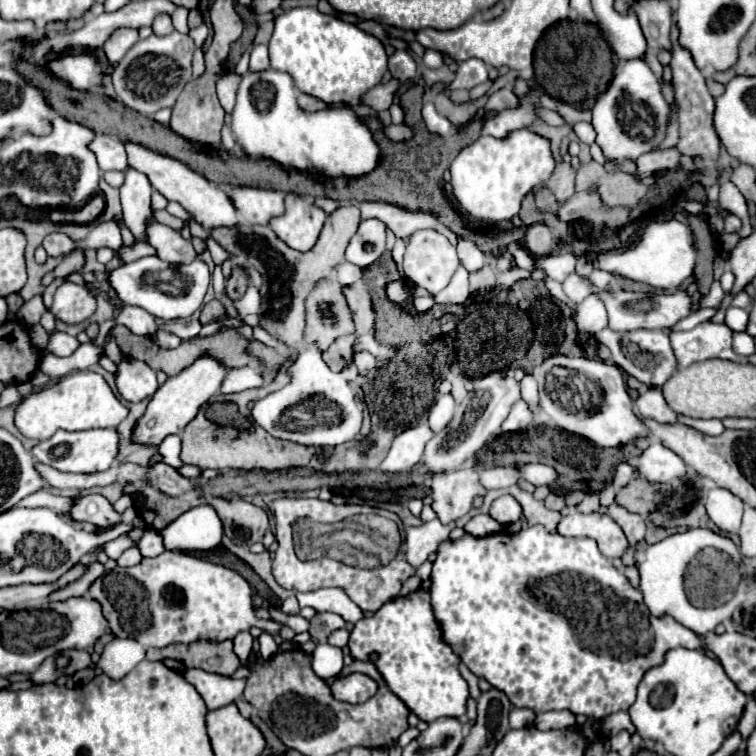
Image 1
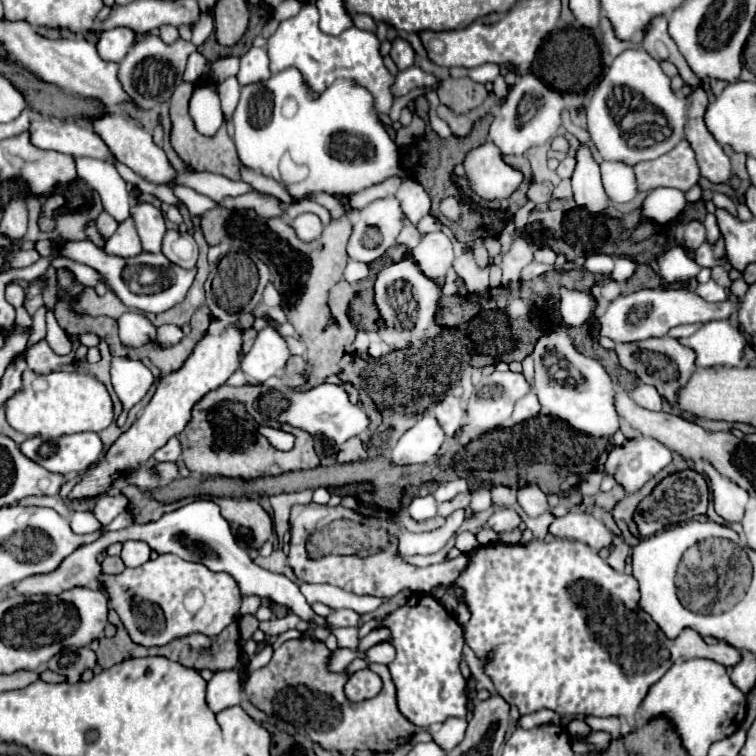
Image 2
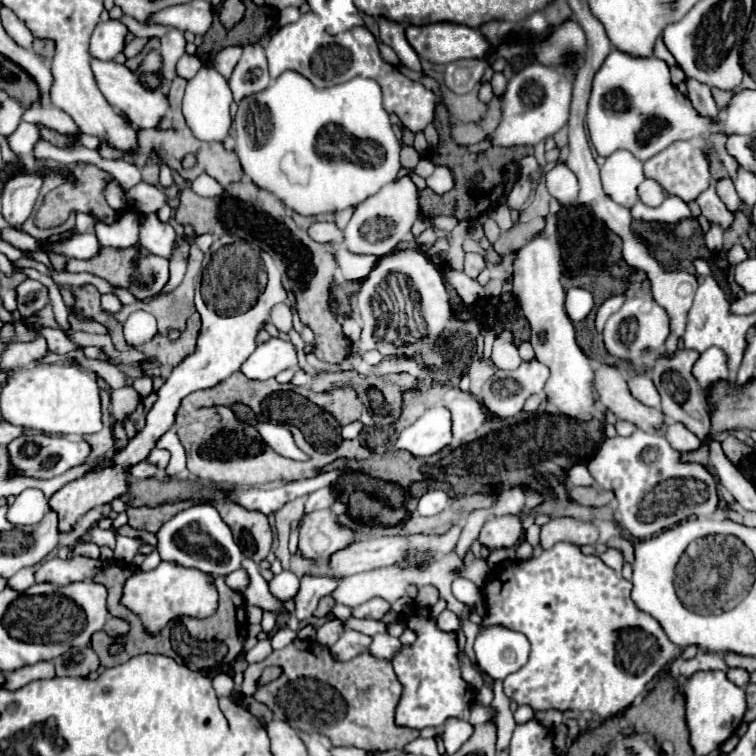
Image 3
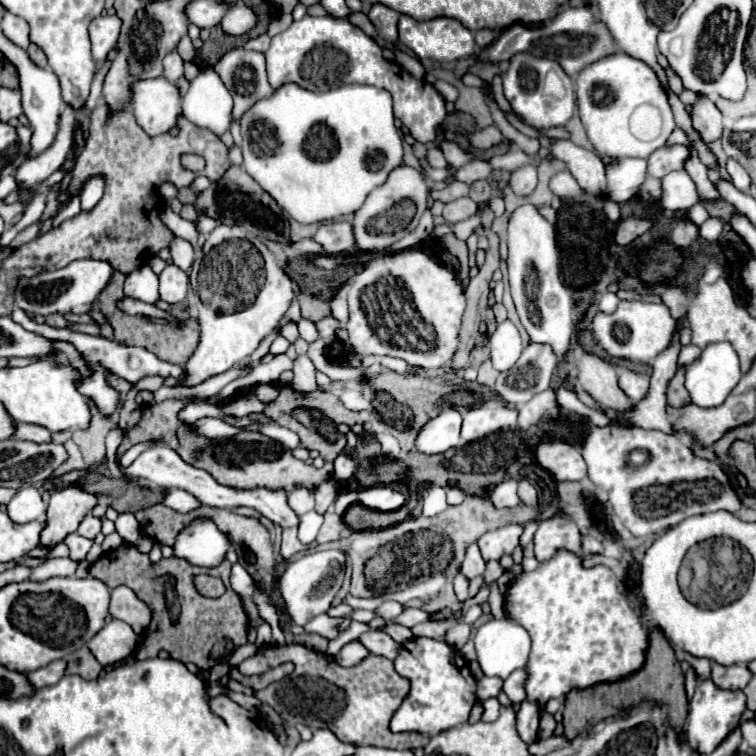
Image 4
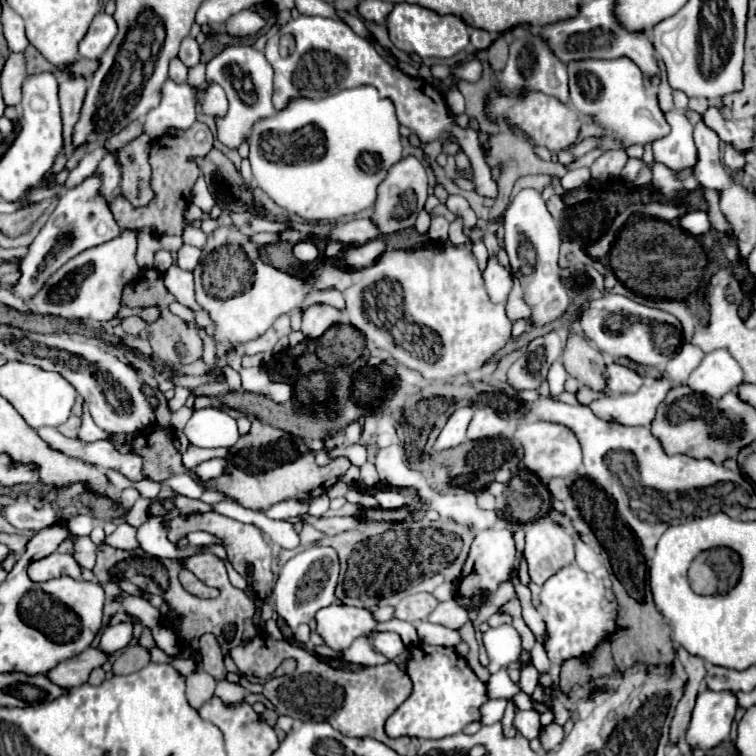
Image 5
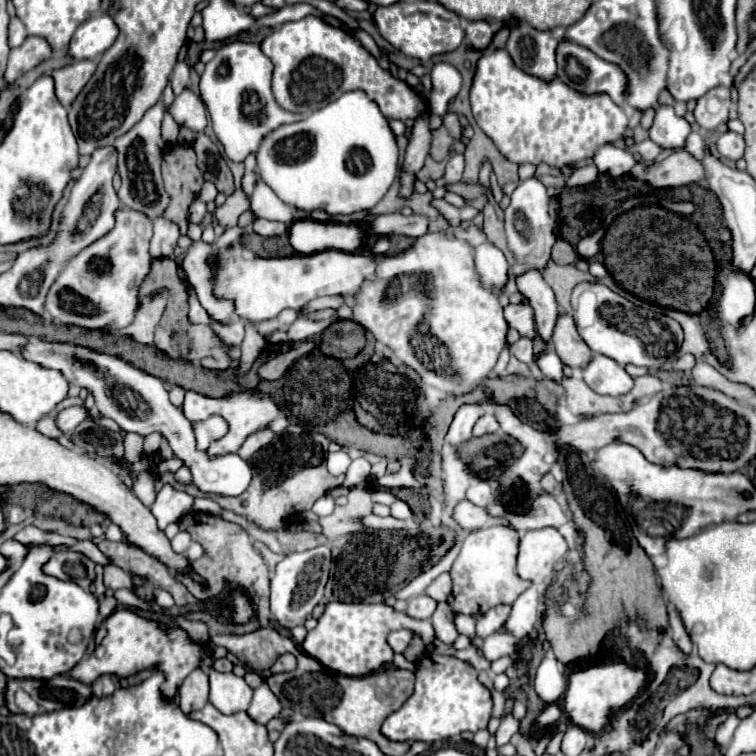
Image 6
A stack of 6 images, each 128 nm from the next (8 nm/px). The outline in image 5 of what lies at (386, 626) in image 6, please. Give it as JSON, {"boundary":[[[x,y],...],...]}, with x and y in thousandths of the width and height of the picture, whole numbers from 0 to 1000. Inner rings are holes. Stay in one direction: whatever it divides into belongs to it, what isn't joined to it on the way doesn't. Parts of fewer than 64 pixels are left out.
{"boundary":[[[439,799],[434,804],[426,804],[418,812],[418,828],[421,828],[421,839],[429,844],[429,849],[439,857],[439,860],[458,860],[474,841],[495,841],[492,833],[497,828],[492,812],[481,804],[468,804],[468,802],[447,802]],[[563,820],[553,828],[553,841],[561,852],[590,854],[590,857],[603,857],[611,849],[606,833],[598,833],[598,831],[582,828],[582,825],[569,825]]]}

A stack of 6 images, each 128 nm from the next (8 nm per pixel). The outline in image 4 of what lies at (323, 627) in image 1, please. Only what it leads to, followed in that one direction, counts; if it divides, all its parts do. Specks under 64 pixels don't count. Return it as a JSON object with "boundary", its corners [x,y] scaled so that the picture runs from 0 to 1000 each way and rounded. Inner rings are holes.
{"boundary":[[[505,796],[500,804],[497,804],[497,815],[508,817],[508,820],[516,820],[516,817],[524,817],[529,810],[532,810],[532,799],[526,796]]]}

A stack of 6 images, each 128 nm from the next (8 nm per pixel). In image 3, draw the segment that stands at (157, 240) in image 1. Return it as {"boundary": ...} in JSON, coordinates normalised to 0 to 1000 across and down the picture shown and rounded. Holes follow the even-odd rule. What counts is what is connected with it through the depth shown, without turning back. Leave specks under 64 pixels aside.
{"boundary":[[[235,312],[233,315],[233,328],[230,336],[225,341],[225,360],[228,360],[228,370],[222,373],[222,381],[217,381],[214,389],[228,386],[243,368],[246,360],[246,349],[249,349],[249,339],[251,339],[251,320],[246,312]]]}

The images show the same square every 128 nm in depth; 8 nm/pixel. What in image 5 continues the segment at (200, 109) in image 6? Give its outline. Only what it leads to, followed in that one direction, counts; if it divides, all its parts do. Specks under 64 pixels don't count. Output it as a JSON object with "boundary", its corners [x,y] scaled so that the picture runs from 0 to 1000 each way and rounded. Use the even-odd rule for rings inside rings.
{"boundary":[[[220,106],[214,114],[214,130],[206,143],[190,153],[190,172],[204,185],[222,172],[249,172],[259,161],[257,119],[249,111],[233,111]]]}

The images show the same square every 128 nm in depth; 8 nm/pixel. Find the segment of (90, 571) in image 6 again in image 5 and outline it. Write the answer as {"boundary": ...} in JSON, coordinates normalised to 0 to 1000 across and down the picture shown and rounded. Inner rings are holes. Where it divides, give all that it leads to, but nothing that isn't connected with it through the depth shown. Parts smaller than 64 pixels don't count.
{"boundary":[[[71,730],[56,741],[45,741],[37,746],[37,765],[42,770],[61,770],[79,762],[93,762],[98,767],[106,765],[106,749],[93,733]]]}

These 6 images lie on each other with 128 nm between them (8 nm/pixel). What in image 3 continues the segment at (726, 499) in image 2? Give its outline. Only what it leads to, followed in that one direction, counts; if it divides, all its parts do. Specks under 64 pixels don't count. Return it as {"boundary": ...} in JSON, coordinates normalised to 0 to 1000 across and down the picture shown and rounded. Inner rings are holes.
{"boundary":[[[897,558],[886,561],[886,563],[878,569],[878,574],[884,577],[886,590],[889,590],[892,595],[897,595],[897,598],[915,598],[915,595],[923,595],[926,587],[929,587],[915,571],[910,571],[910,566],[905,566],[905,563],[897,561]]]}

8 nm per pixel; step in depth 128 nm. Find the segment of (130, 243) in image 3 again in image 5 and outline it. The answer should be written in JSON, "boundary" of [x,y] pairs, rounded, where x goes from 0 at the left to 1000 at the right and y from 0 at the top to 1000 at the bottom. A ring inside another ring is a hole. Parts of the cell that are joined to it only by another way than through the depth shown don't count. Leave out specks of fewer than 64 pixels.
{"boundary":[[[140,204],[132,212],[132,217],[127,222],[127,233],[132,235],[132,251],[130,251],[132,259],[143,259],[143,262],[151,259],[153,251],[156,251],[156,246],[159,246],[159,225],[153,220],[151,206]]]}

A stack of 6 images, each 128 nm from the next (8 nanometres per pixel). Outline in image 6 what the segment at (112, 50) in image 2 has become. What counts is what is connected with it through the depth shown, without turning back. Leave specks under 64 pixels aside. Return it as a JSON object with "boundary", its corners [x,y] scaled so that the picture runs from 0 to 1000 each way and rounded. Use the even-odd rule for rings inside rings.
{"boundary":[[[146,19],[122,21],[98,42],[90,71],[98,79],[127,79],[151,58],[153,48],[156,37]]]}

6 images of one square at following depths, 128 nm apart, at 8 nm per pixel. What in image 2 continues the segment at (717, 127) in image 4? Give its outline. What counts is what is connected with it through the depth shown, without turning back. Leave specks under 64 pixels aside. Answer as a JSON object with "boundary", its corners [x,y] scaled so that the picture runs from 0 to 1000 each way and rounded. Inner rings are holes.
{"boundary":[[[868,21],[860,26],[860,32],[852,40],[849,48],[849,61],[852,66],[868,77],[868,79],[884,79],[889,85],[894,85],[902,106],[913,114],[929,111],[929,106],[923,101],[918,101],[918,95],[910,90],[905,74],[897,69],[892,53],[884,45],[884,24],[881,21]]]}

